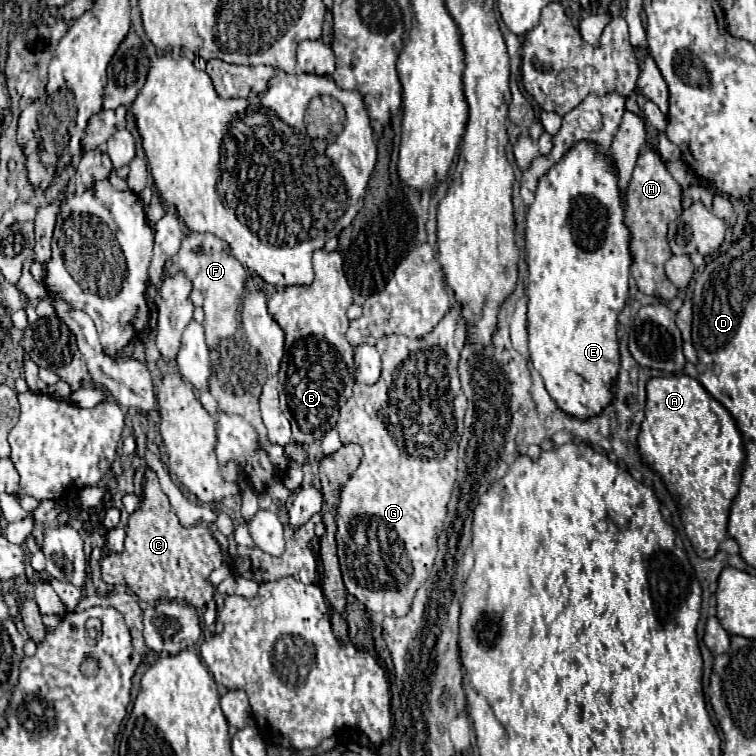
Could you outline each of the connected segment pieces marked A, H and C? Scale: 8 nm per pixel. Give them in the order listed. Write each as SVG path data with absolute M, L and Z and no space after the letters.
M679 374L679 376L659 376L647 382L647 404L645 404L645 420L641 422L641 432L637 436L641 460L657 472L671 496L679 496L679 512L691 546L697 556L713 558L719 544L727 538L727 518L731 502L737 494L741 482L741 468L745 460L745 448L737 424L729 410L719 404L701 384L699 380Z
M645 150L635 166L629 190L627 190L627 206L625 206L625 226L631 232L629 248L631 248L631 276L637 282L637 288L645 294L657 296L663 302L669 302L677 296L677 288L665 276L665 262L671 258L671 248L667 242L667 226L677 220L683 212L681 206L681 186L673 180L673 176L665 170L661 156L655 150Z
M147 468L145 470L145 486L143 486L143 498L139 510L135 510L129 516L127 522L127 536L125 536L125 548L123 552L107 554L101 558L101 580L111 582L111 584L123 584L129 586L141 600L145 602L157 602L159 598L169 598L169 600L183 600L189 606L201 610L209 600L213 600L215 588L205 580L205 574L211 574L217 566L223 562L223 552L217 544L217 540L211 536L211 532L205 526L195 526L191 530L183 528L177 520L177 514L169 502L169 498L163 494L157 474Z

